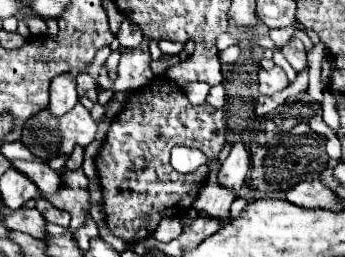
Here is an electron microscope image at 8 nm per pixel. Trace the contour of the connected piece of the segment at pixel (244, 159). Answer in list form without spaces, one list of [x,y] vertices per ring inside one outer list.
[[[236,142],[230,150],[230,156],[226,158],[226,162],[220,166],[218,172],[218,184],[230,192],[234,192],[236,196],[240,194],[246,174],[250,170],[250,156],[248,150],[244,148],[242,142]]]

